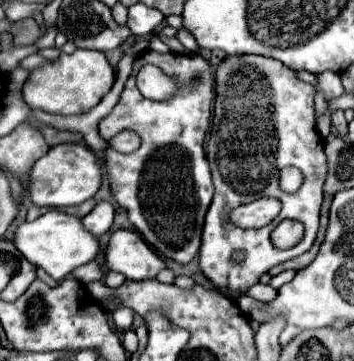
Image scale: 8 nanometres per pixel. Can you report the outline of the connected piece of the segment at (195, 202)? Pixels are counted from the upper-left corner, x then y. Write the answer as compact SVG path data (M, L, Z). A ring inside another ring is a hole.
M145 51L133 61L133 71L123 87L119 103L99 123L99 133L105 141L111 141L125 129L139 135L141 145L133 153L119 153L113 147L107 147L105 163L109 171L111 195L127 211L131 225L143 235L143 239L165 259L181 265L187 265L199 251L203 219L213 199L211 171L203 151L215 97L213 81L213 69L201 55L189 57ZM145 63L153 63L163 69L163 73L179 79L185 85L181 95L163 103L147 101L135 87L135 75ZM193 75L201 77L195 87L189 85Z

